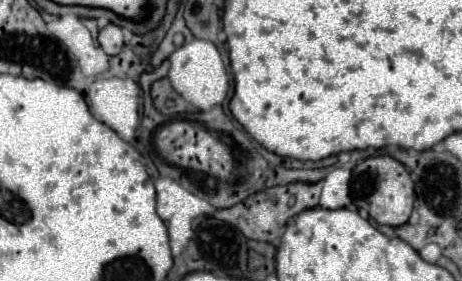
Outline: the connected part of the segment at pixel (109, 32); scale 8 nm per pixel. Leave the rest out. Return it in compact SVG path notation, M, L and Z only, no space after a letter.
M107 24L101 32L99 32L99 44L105 50L107 56L115 56L123 50L123 32L119 26L115 24Z

